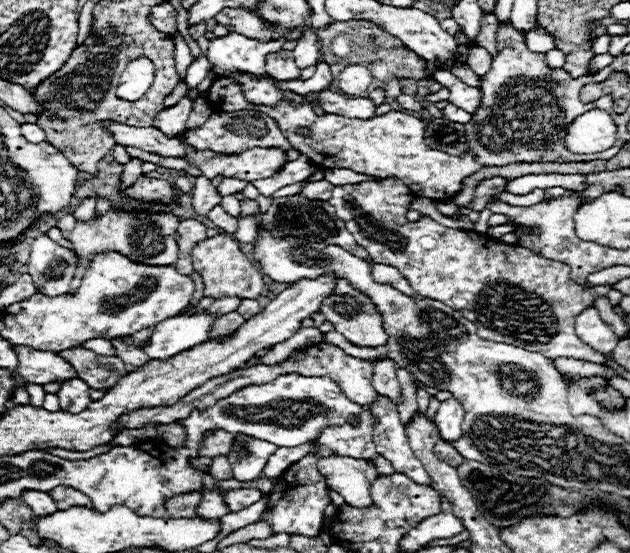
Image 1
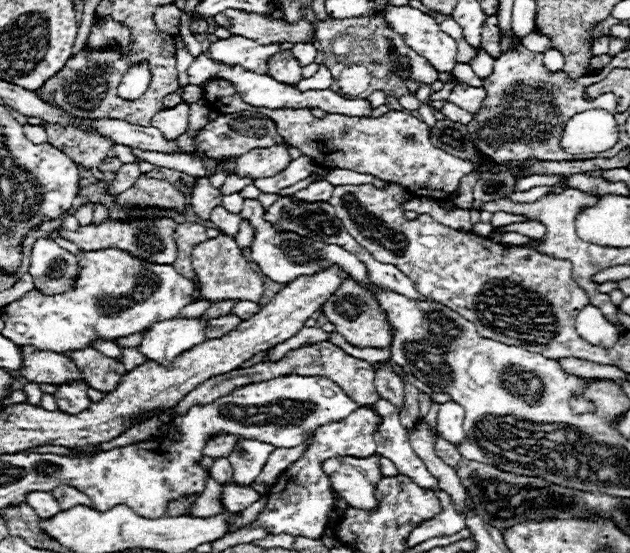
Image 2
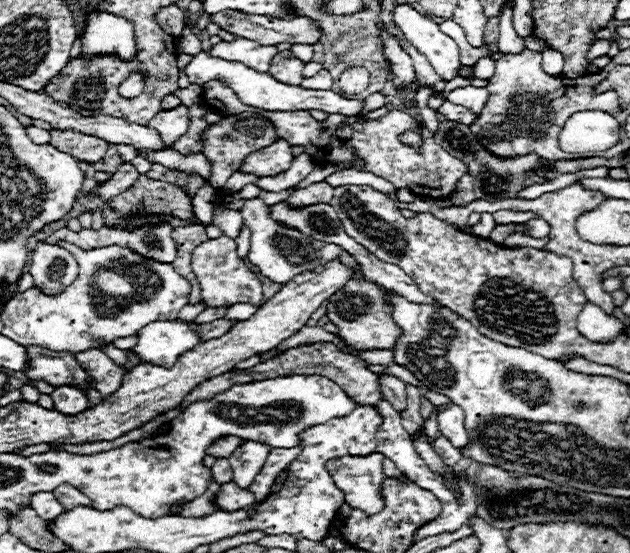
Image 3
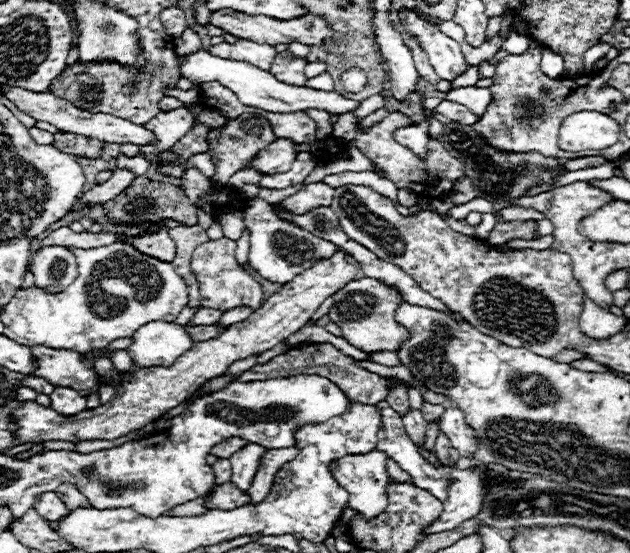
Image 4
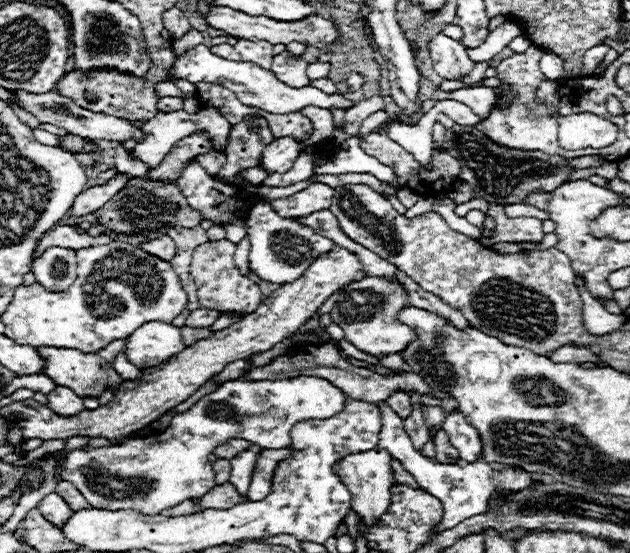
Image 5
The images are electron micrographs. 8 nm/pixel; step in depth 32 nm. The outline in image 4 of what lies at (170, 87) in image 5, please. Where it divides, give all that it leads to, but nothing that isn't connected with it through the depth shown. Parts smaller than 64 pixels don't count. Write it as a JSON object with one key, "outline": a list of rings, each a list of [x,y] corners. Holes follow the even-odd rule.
{"outline":[[[194,85],[192,89],[186,91],[181,90],[180,88],[166,88],[166,90],[164,90],[164,94],[168,94],[168,96],[176,96],[176,98],[180,98],[184,105],[188,105],[198,102],[200,89],[197,85]]]}

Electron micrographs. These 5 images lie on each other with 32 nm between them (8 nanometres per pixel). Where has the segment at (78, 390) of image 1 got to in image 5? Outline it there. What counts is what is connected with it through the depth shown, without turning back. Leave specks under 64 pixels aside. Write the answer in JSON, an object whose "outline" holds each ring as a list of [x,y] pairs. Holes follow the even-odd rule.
{"outline":[[[56,386],[48,396],[48,406],[56,414],[78,414],[78,410],[84,410],[84,398],[76,396],[66,386]]]}

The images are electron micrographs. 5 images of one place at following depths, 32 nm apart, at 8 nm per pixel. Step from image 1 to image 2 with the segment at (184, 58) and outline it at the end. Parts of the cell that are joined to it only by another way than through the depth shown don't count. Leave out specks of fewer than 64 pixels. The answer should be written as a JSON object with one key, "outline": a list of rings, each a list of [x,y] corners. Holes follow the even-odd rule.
{"outline":[[[180,35],[174,36],[174,42],[176,46],[176,67],[178,70],[178,81],[180,86],[187,86],[188,79],[187,79],[187,68],[192,63],[194,57],[189,54],[186,50],[184,42]]]}

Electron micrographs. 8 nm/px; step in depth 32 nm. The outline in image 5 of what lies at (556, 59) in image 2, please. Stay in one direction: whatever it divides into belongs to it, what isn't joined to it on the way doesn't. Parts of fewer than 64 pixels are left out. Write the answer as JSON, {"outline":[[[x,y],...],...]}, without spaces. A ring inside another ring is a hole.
{"outline":[[[544,52],[542,60],[540,60],[540,68],[542,68],[542,72],[544,72],[546,78],[558,80],[562,76],[562,58],[558,58],[552,52]]]}

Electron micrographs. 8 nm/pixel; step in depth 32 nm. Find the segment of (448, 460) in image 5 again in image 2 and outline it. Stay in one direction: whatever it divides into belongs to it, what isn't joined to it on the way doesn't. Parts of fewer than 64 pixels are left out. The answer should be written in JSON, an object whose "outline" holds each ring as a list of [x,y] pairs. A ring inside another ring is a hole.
{"outline":[[[438,438],[436,440],[436,444],[434,444],[434,448],[436,448],[436,454],[448,464],[448,466],[456,466],[458,462],[460,462],[460,452],[458,452],[458,448],[456,446],[452,446],[448,440],[444,440],[444,438]]]}

